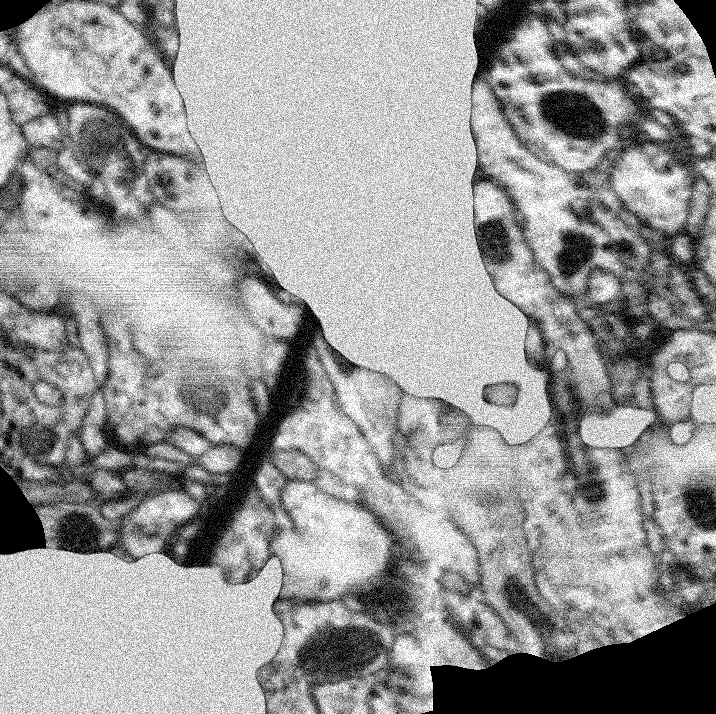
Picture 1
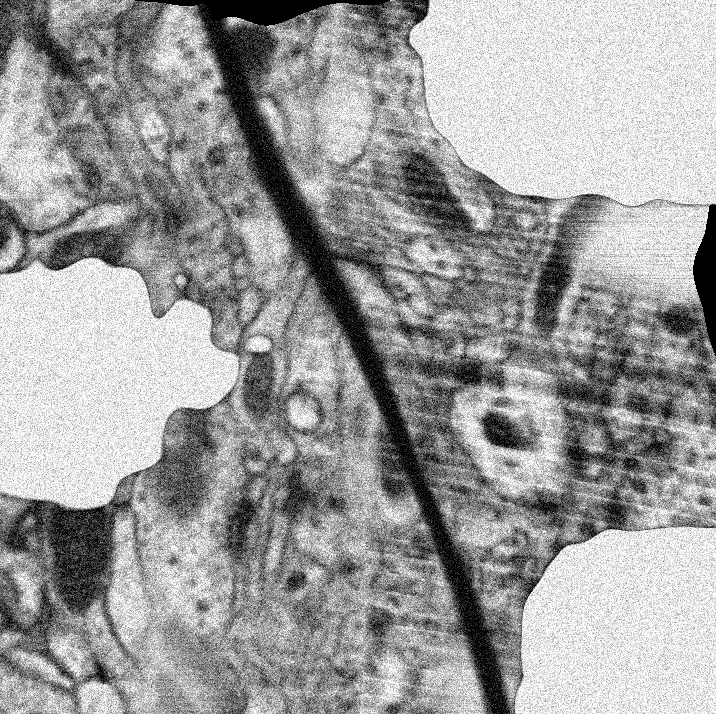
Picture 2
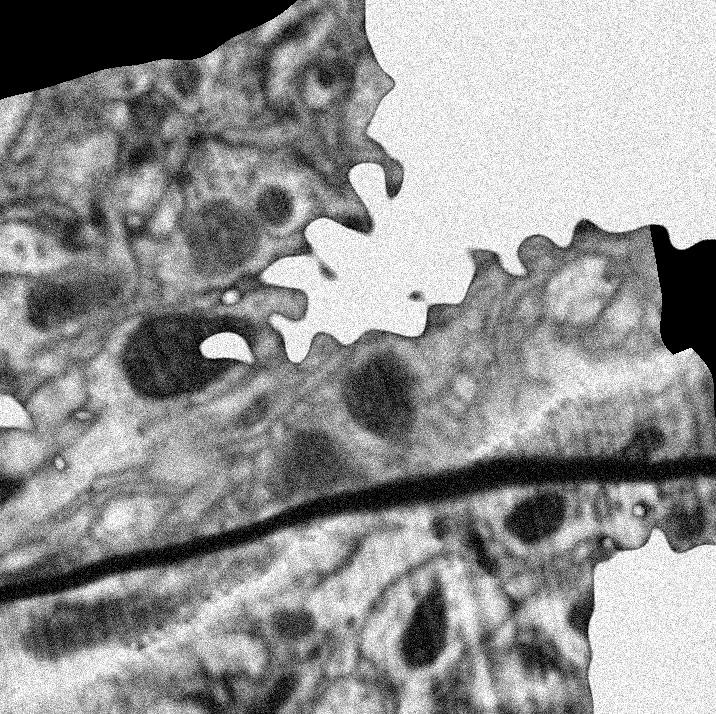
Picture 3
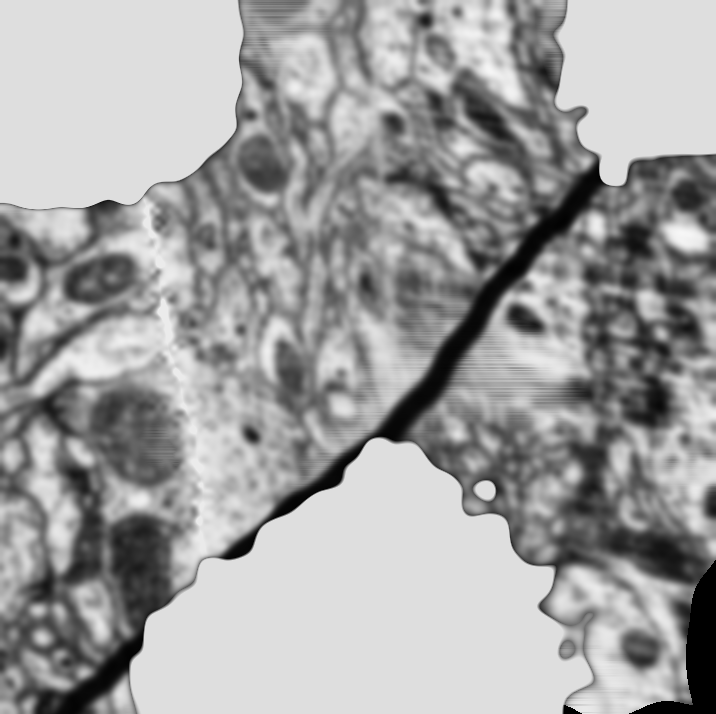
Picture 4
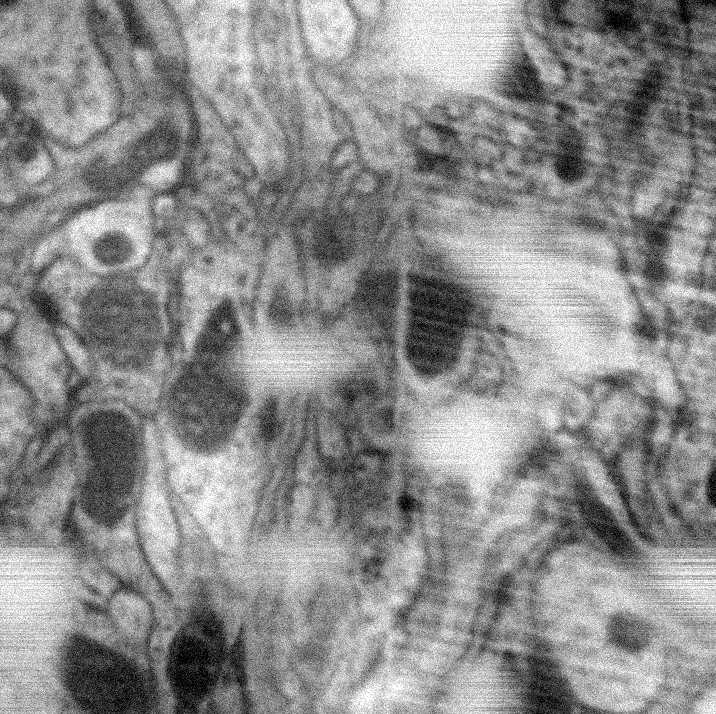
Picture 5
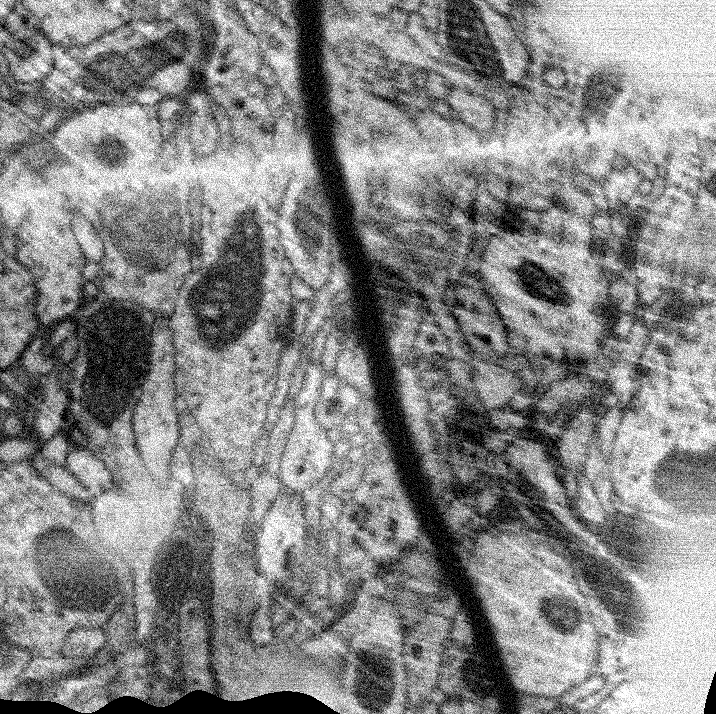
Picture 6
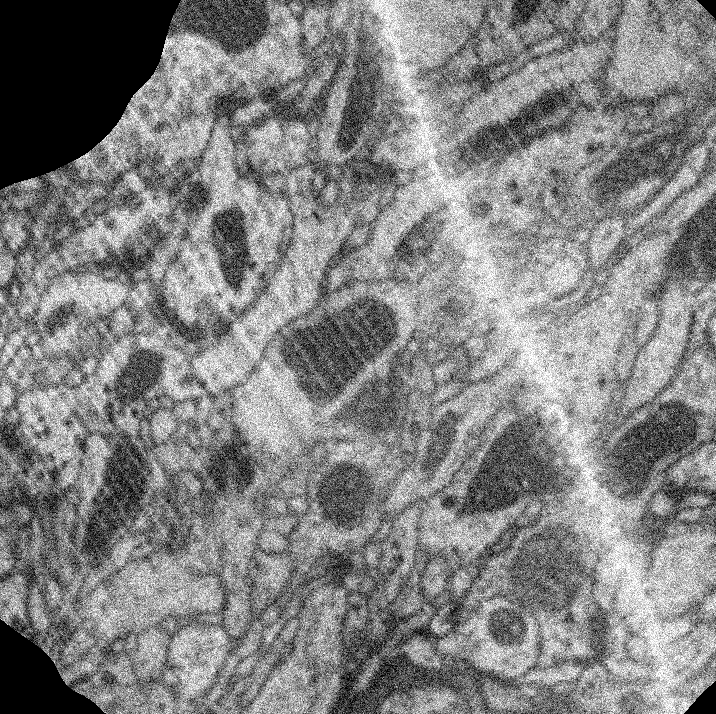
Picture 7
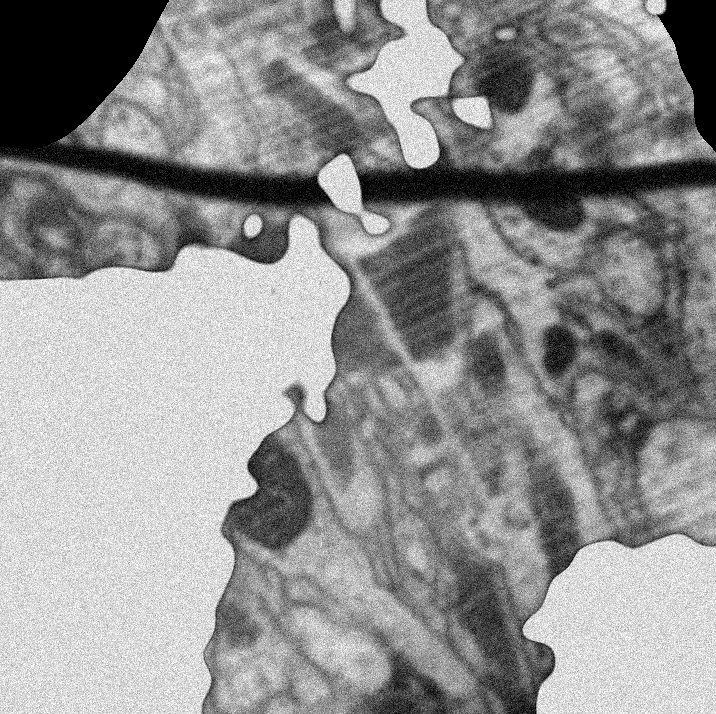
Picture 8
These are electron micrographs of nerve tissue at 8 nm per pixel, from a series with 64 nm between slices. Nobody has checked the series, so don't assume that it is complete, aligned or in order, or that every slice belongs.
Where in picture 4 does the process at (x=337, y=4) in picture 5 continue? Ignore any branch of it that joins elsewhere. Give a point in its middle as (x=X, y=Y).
(x=302, y=66)

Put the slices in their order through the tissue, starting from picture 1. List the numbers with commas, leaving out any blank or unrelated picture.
1, 8, 3, 7, 5, 6, 2, 4

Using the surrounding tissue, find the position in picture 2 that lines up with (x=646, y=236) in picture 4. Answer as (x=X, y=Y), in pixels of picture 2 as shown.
(x=633, y=357)

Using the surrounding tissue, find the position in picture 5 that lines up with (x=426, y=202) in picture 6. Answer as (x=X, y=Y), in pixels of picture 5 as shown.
(x=464, y=233)

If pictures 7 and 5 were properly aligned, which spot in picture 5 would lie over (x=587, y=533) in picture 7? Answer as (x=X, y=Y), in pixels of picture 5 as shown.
(x=120, y=369)

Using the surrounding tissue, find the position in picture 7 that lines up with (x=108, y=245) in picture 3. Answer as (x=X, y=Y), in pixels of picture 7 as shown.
(x=632, y=504)

